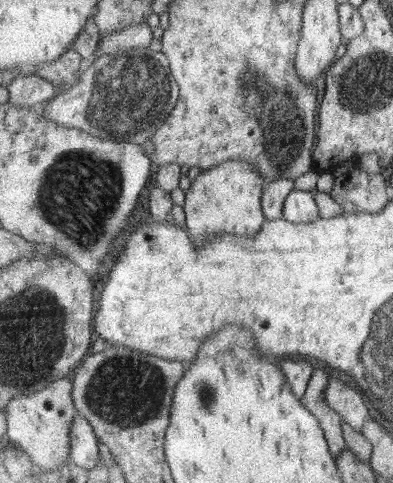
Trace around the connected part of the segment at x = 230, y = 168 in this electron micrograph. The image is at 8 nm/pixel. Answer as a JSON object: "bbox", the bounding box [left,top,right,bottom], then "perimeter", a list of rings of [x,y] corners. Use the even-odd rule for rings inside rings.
{"bbox":[183,161,267,247],"perimeter":[[[229,161],[202,171],[185,192],[186,201],[183,206],[187,231],[191,233],[195,247],[205,247],[209,237],[217,237],[223,231],[247,237],[257,234],[267,220],[262,203],[265,187],[263,173],[248,162]]]}

